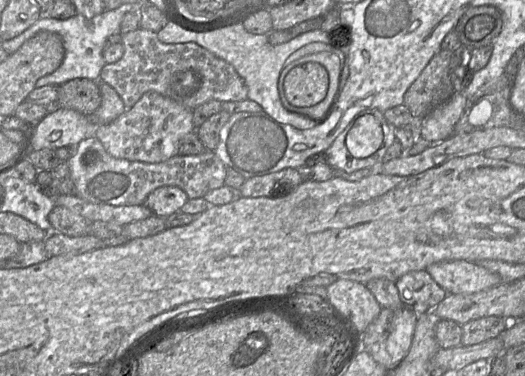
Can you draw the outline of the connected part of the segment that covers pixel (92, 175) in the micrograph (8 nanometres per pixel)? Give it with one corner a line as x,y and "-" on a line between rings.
96,136
77,144
75,154
67,161
75,185
75,195
96,204
113,206
141,205
158,187
177,186
189,199
204,197
225,183
227,167
213,151
198,155
175,155
158,163
130,161
111,156

